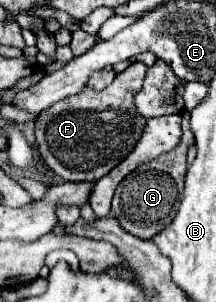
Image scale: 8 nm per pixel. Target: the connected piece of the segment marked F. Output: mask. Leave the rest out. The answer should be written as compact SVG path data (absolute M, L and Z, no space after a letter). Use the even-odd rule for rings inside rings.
M135 62L125 72L117 74L113 84L109 84L107 88L103 90L83 88L79 94L73 94L67 100L59 100L57 104L41 112L35 120L35 144L43 158L43 164L53 174L61 176L67 182L95 182L103 178L107 172L111 172L135 148L145 128L147 120L139 116L135 110L135 94L141 90L145 72L147 72L147 66L143 62Z

